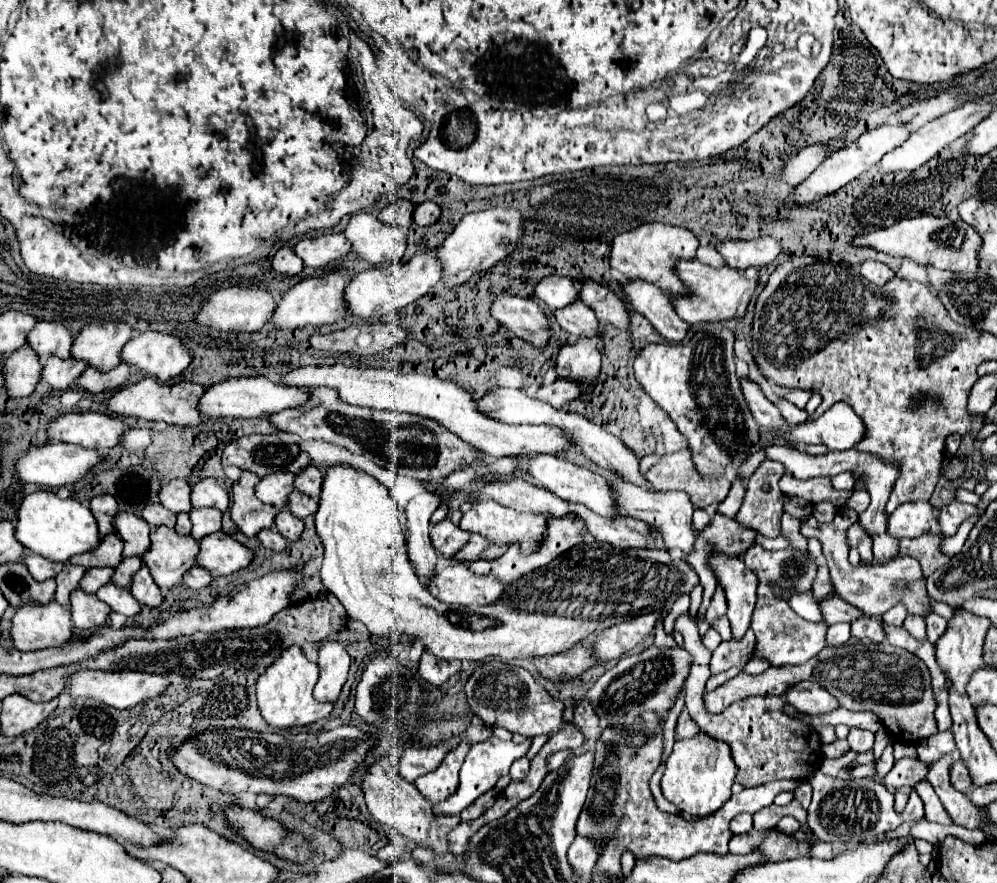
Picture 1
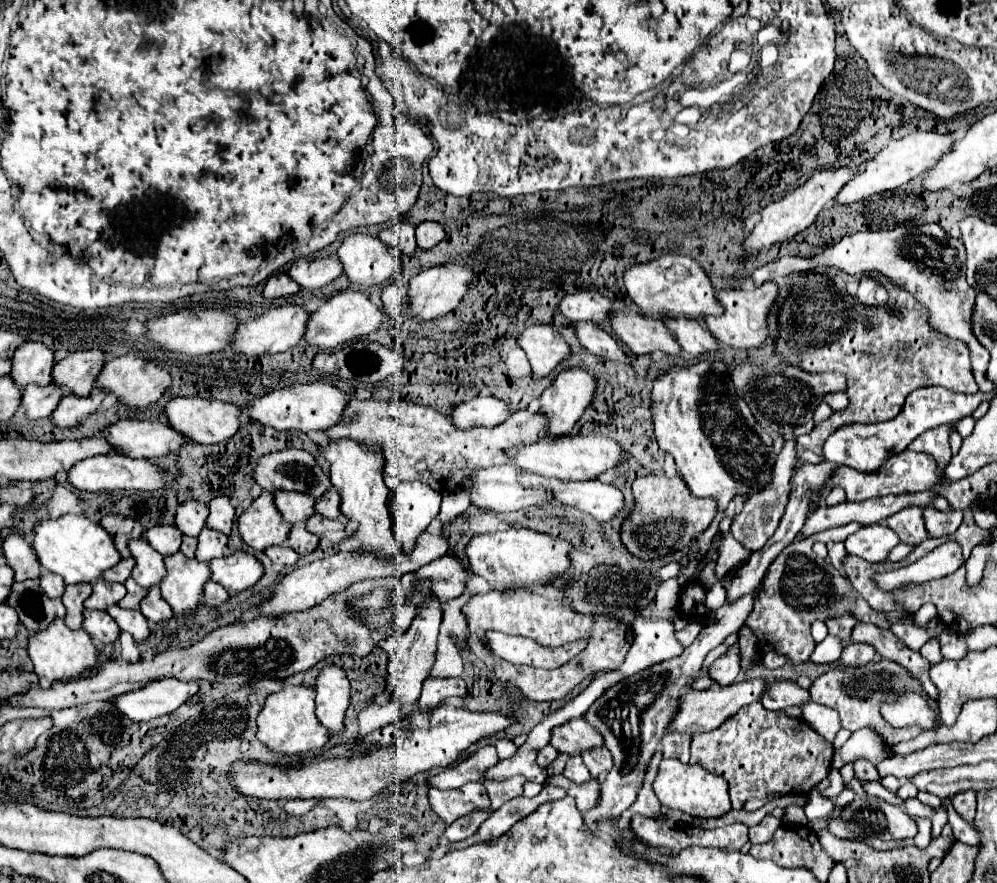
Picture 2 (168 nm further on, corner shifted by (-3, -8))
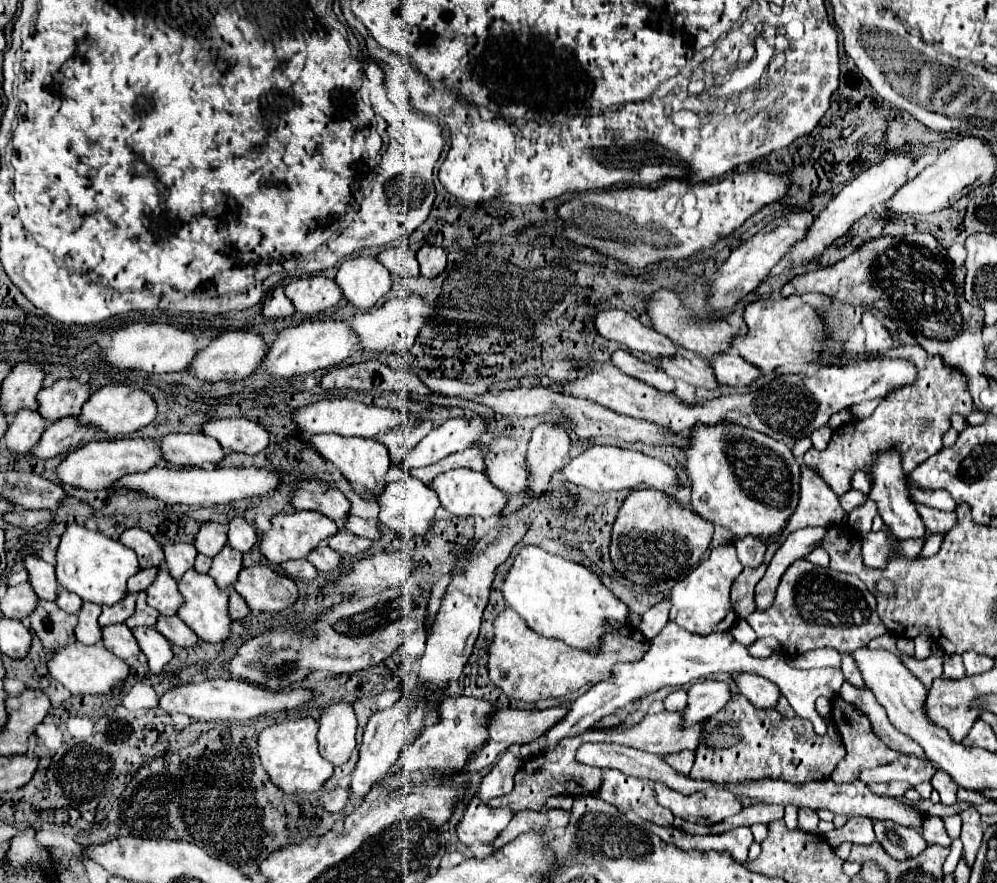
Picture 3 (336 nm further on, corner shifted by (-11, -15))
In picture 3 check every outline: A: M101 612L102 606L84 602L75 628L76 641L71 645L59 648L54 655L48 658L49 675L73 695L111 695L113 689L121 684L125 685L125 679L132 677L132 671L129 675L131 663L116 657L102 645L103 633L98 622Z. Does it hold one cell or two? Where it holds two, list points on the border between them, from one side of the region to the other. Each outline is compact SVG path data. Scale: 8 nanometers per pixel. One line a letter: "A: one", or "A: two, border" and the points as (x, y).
A: two, border (76, 641), (78, 640), (84, 644), (101, 644)

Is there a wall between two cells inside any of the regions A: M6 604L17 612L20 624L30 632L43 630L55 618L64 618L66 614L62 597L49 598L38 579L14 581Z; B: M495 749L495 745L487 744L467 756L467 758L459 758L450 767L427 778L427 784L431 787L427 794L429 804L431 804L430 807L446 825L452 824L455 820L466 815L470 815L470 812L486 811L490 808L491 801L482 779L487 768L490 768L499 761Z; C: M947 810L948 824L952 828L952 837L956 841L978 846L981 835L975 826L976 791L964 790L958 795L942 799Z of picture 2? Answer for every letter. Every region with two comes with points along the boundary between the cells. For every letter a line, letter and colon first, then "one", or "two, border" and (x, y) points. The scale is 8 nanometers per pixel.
A: one
B: two, border (481, 781), (471, 780), (460, 787), (448, 789), (431, 787)
C: two, border (952, 797), (951, 804), (954, 809), (964, 818), (973, 821)

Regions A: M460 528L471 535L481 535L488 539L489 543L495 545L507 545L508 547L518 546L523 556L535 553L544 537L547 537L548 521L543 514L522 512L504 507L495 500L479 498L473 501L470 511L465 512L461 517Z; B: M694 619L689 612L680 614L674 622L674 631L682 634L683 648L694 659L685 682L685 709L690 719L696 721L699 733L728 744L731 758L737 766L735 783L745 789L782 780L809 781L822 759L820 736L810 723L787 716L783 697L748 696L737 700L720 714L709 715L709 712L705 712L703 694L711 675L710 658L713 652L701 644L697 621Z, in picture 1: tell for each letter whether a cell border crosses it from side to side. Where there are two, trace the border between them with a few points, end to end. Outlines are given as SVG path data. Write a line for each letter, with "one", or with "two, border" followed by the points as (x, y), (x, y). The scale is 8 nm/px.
A: one
B: one

